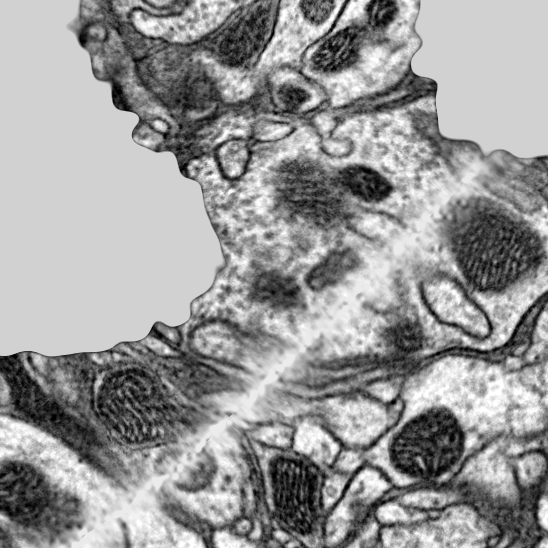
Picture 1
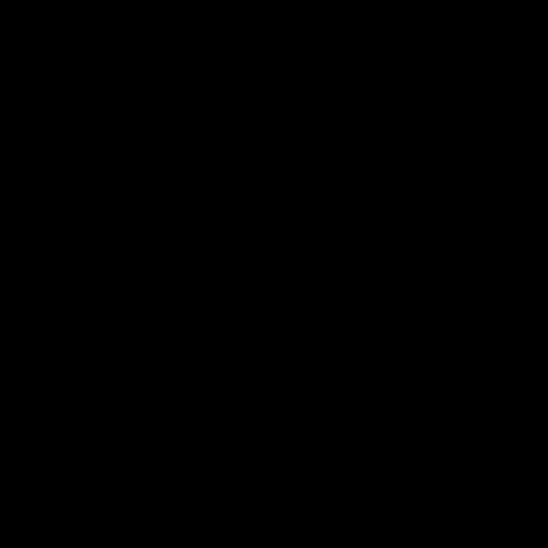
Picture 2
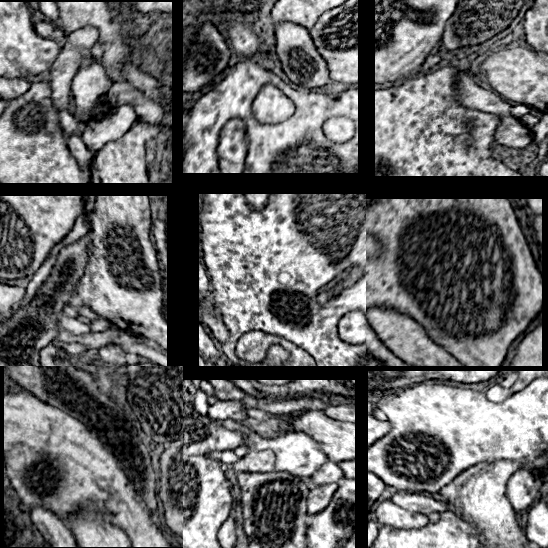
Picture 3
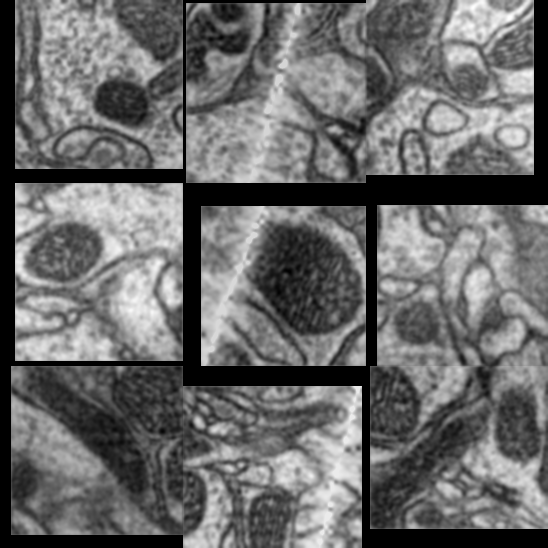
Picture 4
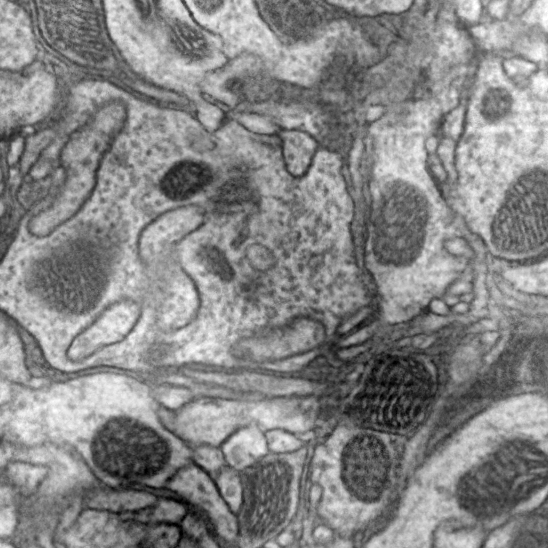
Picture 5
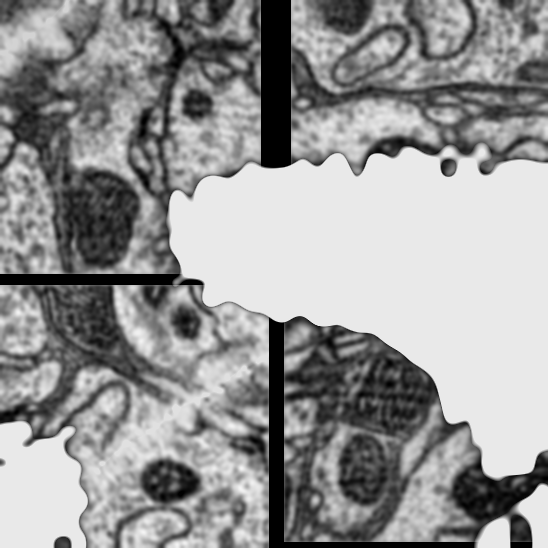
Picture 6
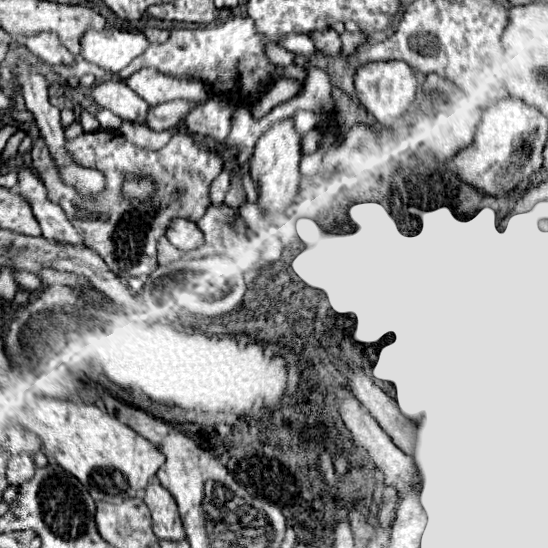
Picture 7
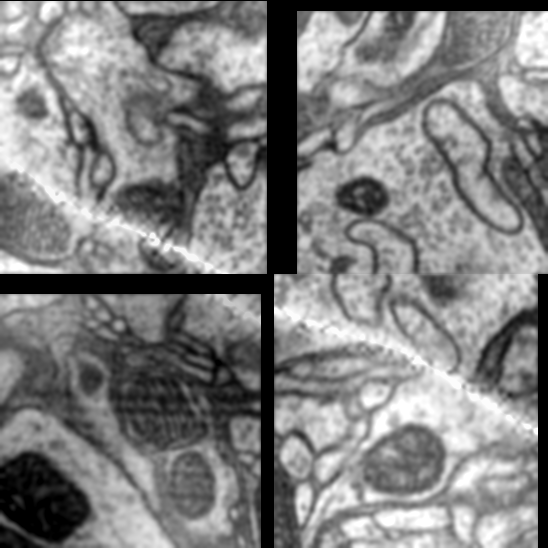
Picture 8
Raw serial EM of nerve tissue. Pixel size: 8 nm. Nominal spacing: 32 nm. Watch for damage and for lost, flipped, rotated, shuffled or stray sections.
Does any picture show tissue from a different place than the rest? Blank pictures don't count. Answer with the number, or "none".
7

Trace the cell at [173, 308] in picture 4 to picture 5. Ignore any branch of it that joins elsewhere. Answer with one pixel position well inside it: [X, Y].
[24, 477]

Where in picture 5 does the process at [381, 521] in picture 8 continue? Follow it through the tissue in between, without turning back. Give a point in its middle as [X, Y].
[131, 501]

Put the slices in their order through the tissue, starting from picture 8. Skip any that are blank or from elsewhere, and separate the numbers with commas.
8, 6, 5, 1, 3, 4

